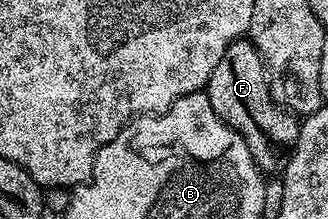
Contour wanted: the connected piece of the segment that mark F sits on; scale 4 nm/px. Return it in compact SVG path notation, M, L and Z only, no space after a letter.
M242 37L229 44L222 60L218 60L218 68L214 68L210 76L206 93L220 119L244 137L246 148L250 148L250 156L254 156L254 164L261 174L276 176L288 167L300 135L301 119L273 100L264 59L251 40Z

